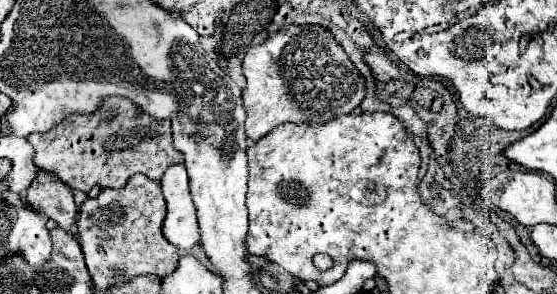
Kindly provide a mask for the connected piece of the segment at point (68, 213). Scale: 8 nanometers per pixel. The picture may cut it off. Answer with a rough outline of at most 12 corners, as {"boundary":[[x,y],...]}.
{"boundary":[[38,170],[26,200],[70,232],[72,188]]}

